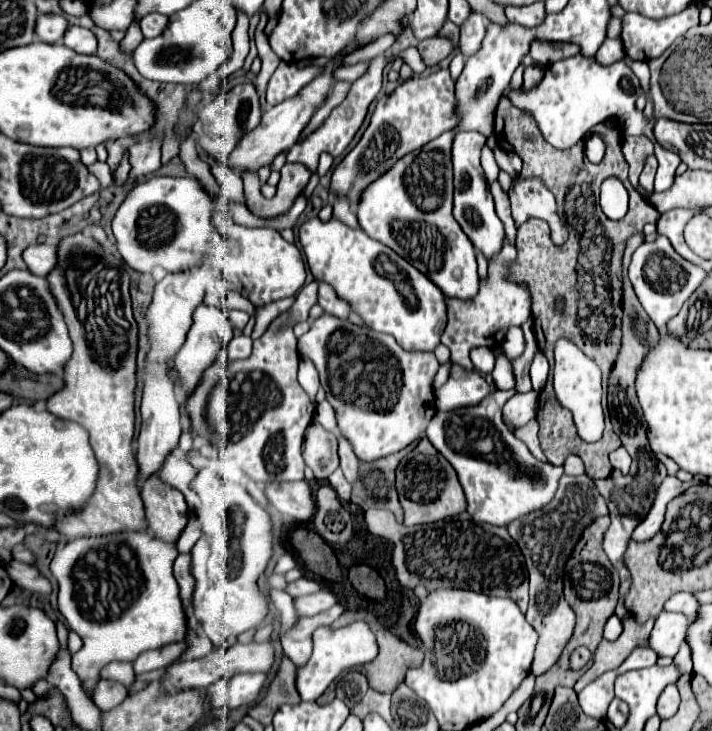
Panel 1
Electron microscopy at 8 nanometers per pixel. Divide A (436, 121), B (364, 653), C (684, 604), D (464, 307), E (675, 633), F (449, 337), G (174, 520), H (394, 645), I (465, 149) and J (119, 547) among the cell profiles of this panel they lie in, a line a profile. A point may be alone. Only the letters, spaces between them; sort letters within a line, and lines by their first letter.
A
B
C
D F
E
G
H
I
J

